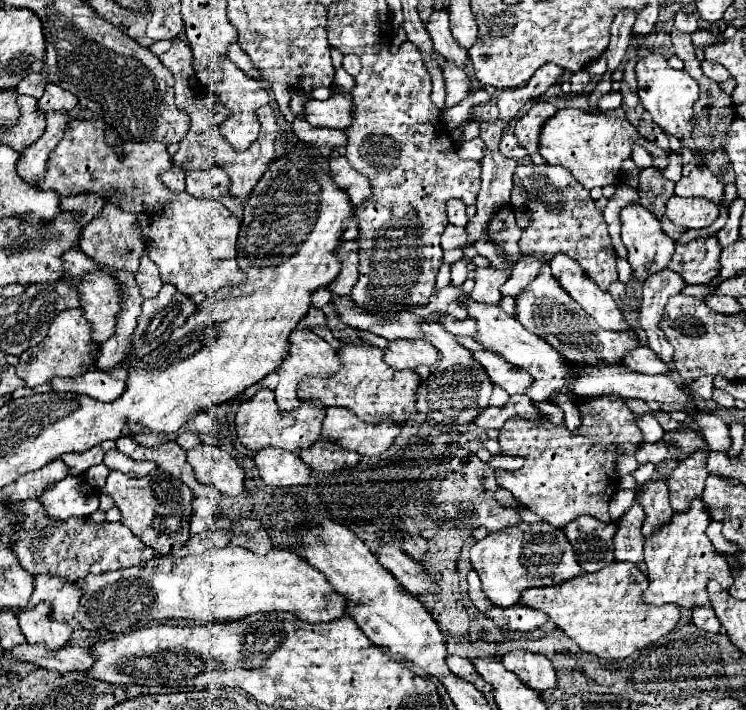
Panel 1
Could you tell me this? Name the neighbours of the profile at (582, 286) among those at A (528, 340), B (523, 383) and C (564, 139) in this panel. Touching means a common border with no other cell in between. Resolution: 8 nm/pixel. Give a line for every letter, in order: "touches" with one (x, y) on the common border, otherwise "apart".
A: apart
B: apart
C: apart

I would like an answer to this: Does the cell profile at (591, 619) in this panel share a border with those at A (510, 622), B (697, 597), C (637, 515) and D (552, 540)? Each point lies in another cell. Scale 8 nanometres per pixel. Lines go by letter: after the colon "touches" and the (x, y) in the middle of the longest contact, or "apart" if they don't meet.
A: touches (536, 609)
B: touches (647, 585)
C: touches (630, 562)
D: touches (548, 585)

